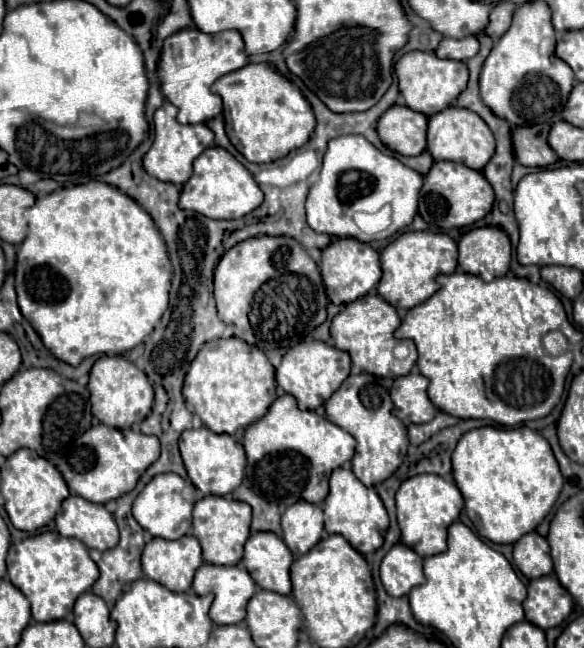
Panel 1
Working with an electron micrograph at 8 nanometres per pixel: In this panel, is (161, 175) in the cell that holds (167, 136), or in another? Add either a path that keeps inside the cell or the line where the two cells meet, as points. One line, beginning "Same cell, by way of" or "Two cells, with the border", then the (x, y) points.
Same cell, by way of (173, 158)

